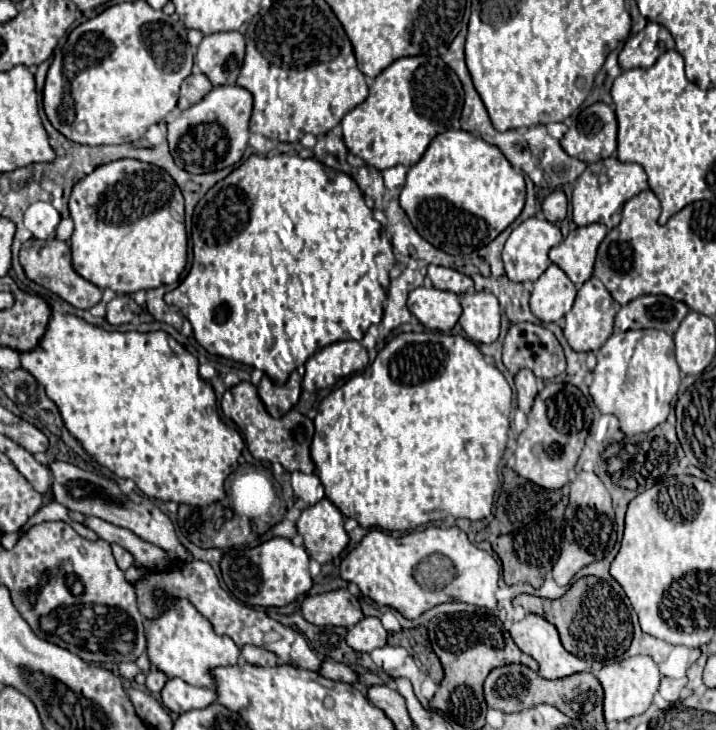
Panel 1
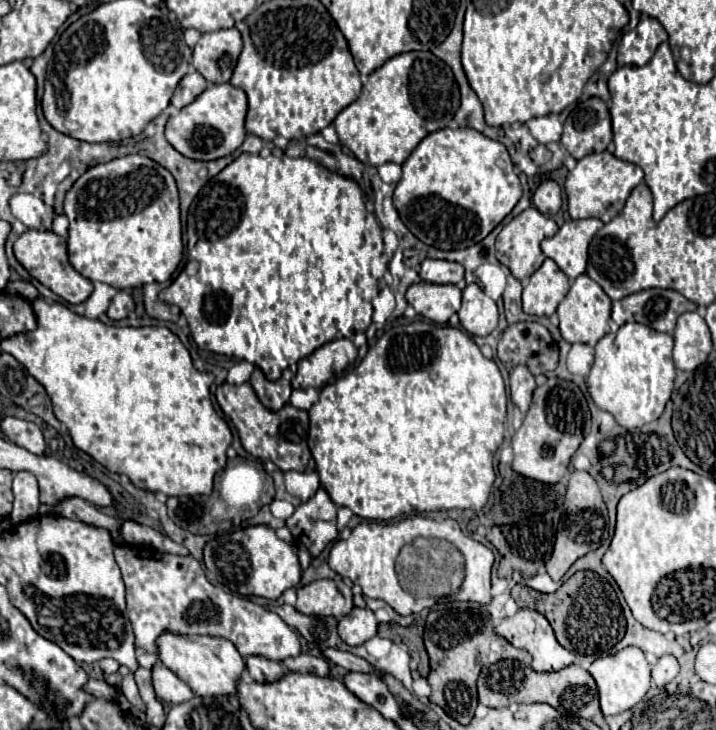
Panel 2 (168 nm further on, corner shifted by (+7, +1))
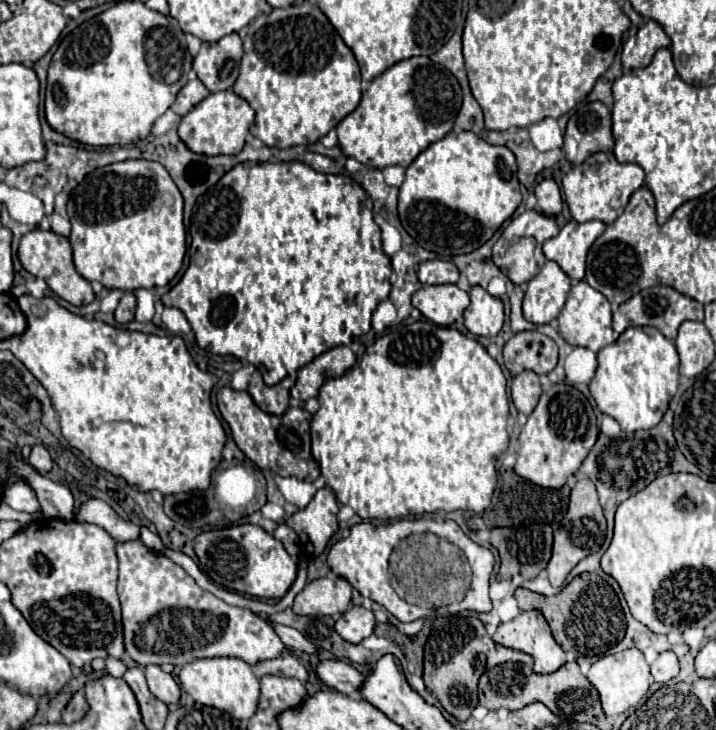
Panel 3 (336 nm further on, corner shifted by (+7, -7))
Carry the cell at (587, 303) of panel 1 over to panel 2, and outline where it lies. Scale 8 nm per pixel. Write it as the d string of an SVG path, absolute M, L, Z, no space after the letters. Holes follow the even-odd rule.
M586 273L582 277L576 277L568 295L558 305L558 317L560 317L560 333L568 343L586 343L596 345L608 331L610 321L610 297L602 291L602 287L592 281Z

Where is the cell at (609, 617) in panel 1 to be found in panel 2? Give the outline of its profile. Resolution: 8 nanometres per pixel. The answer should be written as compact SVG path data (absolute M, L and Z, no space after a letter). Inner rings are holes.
M594 571L574 573L556 593L550 595L538 593L524 585L516 585L512 589L512 599L520 607L542 613L550 621L558 643L564 649L576 651L580 655L606 655L614 649L616 643L622 641L626 633L626 619L614 587Z

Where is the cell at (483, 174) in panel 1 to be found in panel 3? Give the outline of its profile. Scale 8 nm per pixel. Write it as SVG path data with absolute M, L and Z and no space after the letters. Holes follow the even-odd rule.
M450 131L440 141L430 143L406 169L406 179L400 185L398 195L398 215L402 227L418 245L438 255L454 257L482 247L500 229L500 225L514 215L520 203L522 193L518 189L518 165L514 153L504 145L486 143L472 131Z

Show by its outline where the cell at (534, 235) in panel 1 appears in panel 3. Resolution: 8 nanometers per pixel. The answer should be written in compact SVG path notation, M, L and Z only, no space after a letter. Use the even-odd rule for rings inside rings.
M524 211L522 215L514 217L510 221L510 225L502 231L500 239L496 241L496 245L492 247L492 261L494 265L514 283L514 285L522 285L528 283L532 277L538 275L538 271L542 269L542 265L546 263L546 257L542 253L542 245L546 239L558 235L558 225L552 217L546 217L538 211Z

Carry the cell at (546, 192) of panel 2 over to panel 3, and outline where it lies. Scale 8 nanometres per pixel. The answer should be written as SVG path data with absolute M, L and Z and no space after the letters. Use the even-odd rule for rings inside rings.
M542 179L540 183L536 183L534 195L538 199L536 203L538 213L556 217L562 211L562 197L560 197L560 189L554 179Z

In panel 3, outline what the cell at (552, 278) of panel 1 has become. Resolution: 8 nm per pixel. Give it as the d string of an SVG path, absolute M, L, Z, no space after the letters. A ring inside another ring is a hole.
M546 261L542 271L528 283L524 295L524 317L536 325L550 323L562 311L572 281L556 261Z

